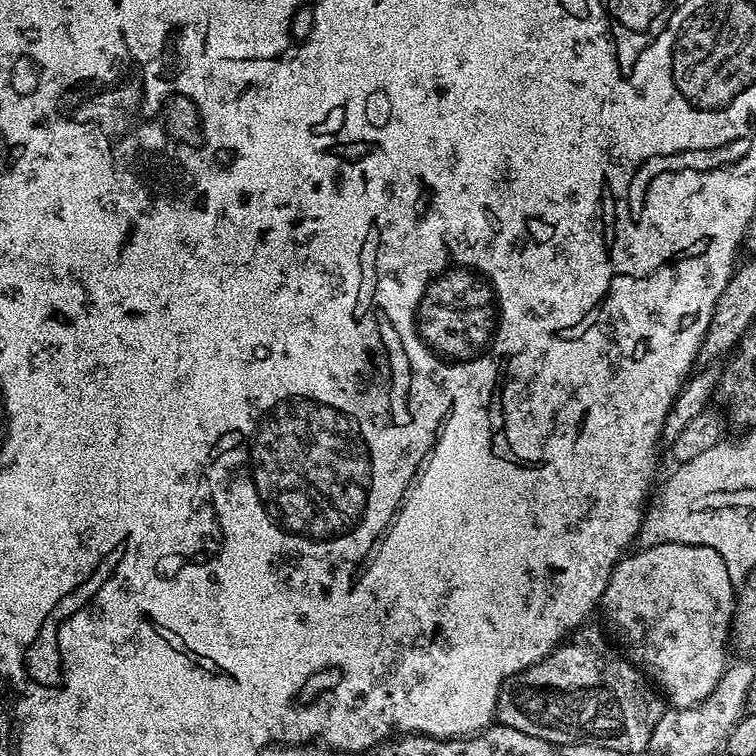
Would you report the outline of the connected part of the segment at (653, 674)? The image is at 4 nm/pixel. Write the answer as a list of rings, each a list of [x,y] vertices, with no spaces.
[[[663,544],[640,548],[616,563],[604,591],[602,608],[617,638],[624,643],[628,660],[647,673],[673,709],[689,708],[702,703],[712,693],[729,667],[728,644],[736,595],[726,562],[718,550],[710,546]]]

